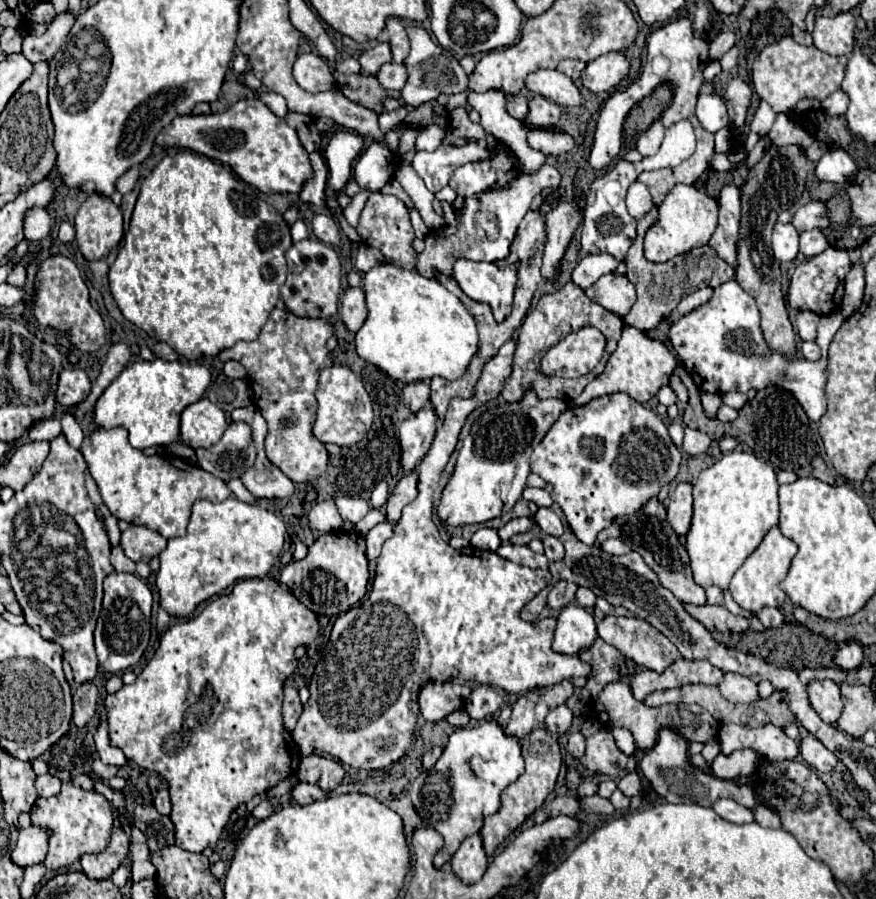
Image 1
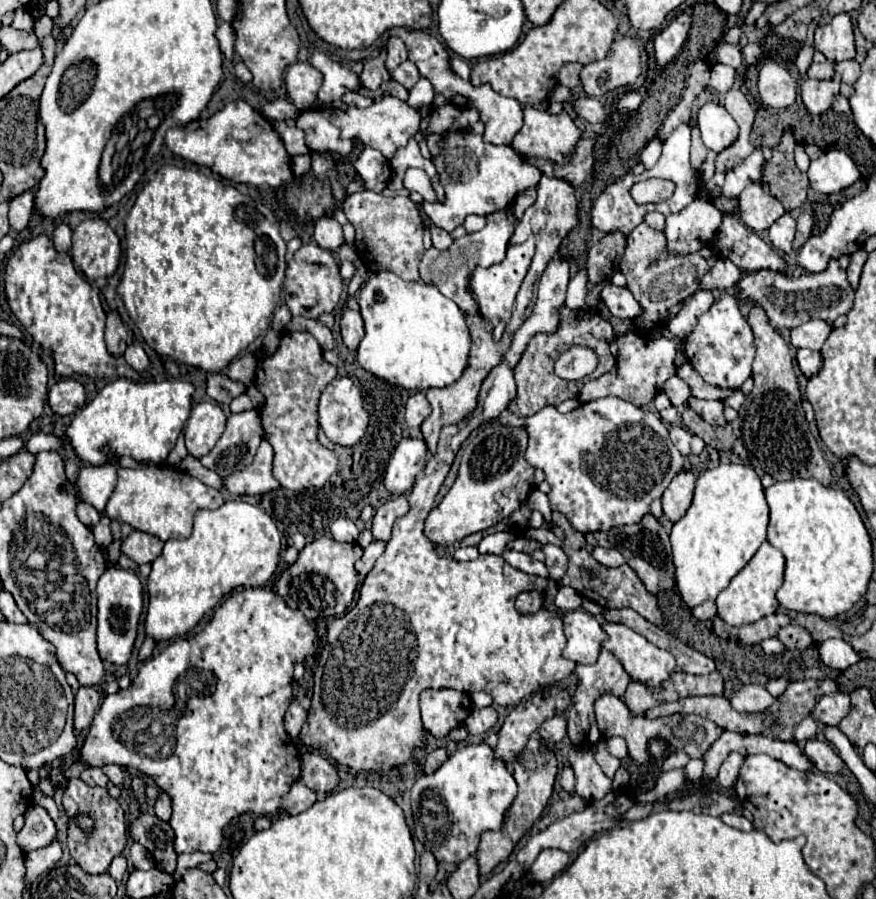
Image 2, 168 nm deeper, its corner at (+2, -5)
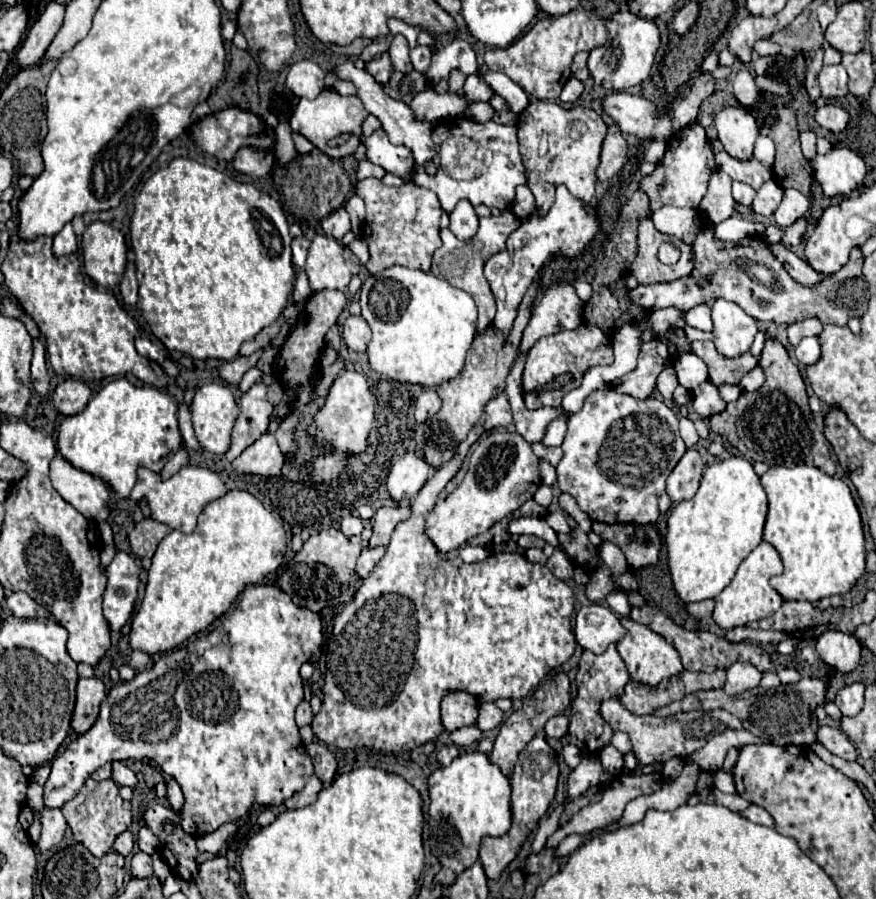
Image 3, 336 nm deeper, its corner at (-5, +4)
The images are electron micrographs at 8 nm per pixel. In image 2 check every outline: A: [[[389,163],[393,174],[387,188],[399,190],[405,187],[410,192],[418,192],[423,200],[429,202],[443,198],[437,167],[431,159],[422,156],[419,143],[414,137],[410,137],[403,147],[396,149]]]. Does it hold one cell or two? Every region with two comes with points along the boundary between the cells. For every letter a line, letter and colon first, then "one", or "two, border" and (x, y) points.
A: two, border (404, 186), (402, 184), (404, 172), (410, 167), (421, 168), (430, 178), (436, 198)

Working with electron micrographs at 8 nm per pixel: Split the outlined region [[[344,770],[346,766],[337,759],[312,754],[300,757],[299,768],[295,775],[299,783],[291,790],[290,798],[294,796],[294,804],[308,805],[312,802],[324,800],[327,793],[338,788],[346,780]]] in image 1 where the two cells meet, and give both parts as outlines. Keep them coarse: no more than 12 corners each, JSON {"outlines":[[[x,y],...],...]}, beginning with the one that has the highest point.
{"outlines":[[[313,753],[300,757],[299,782],[330,793],[346,780],[346,766]],[[299,782],[289,796],[294,804],[308,805],[326,799],[316,784]]]}

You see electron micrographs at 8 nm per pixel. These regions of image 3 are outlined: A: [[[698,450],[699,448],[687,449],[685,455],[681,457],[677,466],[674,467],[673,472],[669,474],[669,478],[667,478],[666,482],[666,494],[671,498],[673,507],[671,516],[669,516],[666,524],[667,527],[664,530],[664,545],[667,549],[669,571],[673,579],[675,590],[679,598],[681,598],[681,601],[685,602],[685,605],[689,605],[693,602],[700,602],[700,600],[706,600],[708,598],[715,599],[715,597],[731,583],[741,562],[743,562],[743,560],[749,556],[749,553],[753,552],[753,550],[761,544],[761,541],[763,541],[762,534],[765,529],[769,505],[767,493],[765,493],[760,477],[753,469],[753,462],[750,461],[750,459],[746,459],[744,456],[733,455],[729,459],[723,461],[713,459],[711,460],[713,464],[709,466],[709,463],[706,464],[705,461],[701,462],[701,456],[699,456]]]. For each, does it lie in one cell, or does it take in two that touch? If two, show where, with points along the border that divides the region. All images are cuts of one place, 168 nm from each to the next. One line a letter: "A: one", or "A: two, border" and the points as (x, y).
A: two, border (705, 463), (699, 485), (694, 494), (688, 500), (680, 501), (673, 506)

